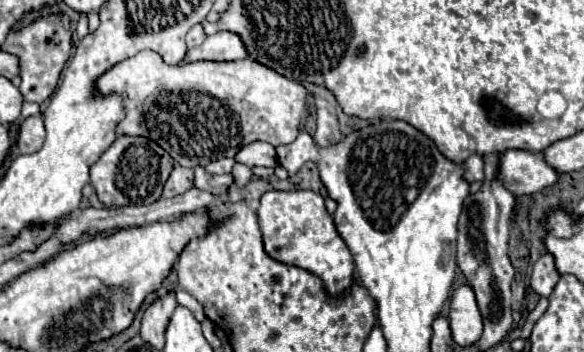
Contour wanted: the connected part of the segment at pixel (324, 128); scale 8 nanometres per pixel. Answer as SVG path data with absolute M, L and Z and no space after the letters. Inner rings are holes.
M317 109L317 131L315 141L319 147L329 147L341 141L341 131L337 119L327 109Z

